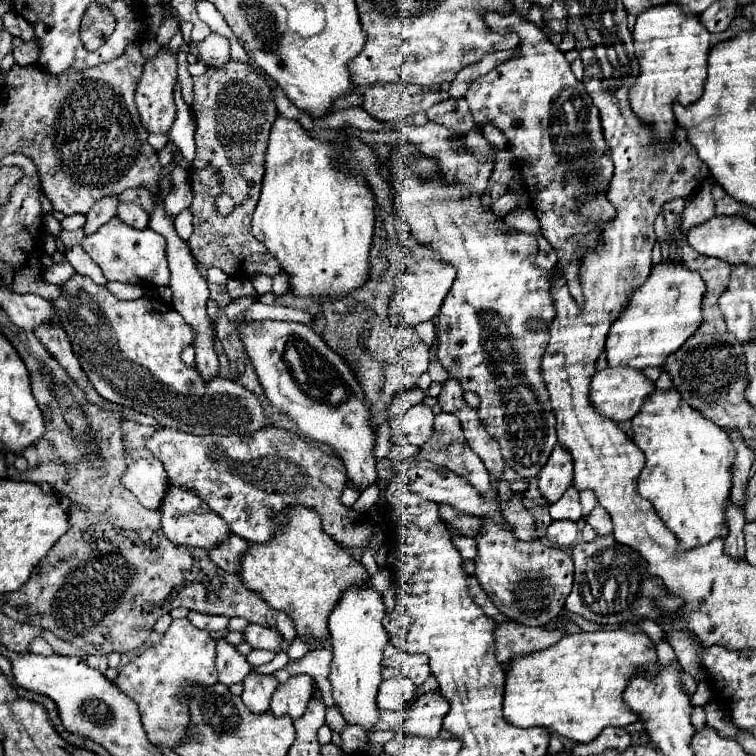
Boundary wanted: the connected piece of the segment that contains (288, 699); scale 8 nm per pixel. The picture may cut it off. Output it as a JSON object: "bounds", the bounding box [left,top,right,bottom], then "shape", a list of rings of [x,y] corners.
{"bounds":[271,675,313,719],"shape":[[[293,675],[285,683],[279,683],[271,697],[271,713],[281,717],[289,715],[291,719],[299,719],[309,699],[313,697],[313,679],[309,675]]]}

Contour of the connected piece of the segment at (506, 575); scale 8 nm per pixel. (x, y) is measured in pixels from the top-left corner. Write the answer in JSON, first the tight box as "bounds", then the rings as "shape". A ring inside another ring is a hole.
{"bounds":[475,517,573,627],"shape":[[[481,517],[481,533],[475,541],[475,577],[507,619],[529,627],[543,627],[559,617],[573,585],[573,559],[563,549],[549,545],[541,537],[521,541],[505,519],[497,523],[491,517]]]}

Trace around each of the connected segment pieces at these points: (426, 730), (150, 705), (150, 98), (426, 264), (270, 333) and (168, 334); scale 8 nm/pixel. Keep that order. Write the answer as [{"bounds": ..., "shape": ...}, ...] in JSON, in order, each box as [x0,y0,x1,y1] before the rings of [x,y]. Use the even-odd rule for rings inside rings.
[{"bounds":[401,691,447,737],"shape":[[[431,691],[415,699],[415,703],[405,711],[405,721],[401,733],[405,737],[437,737],[441,731],[441,719],[447,713],[447,703],[441,693]]]},{"bounds":[115,619,215,747],"shape":[[[173,619],[163,639],[143,651],[133,663],[125,665],[115,679],[115,685],[137,703],[149,741],[165,747],[179,745],[189,725],[189,709],[185,703],[177,701],[179,695],[183,695],[189,685],[209,687],[215,683],[215,639],[209,633],[193,627],[189,619]]]},{"bounds":[135,45,177,133],"shape":[[[163,45],[155,57],[145,61],[145,69],[141,73],[141,81],[135,91],[137,111],[141,115],[141,123],[147,131],[167,133],[171,123],[175,121],[175,103],[173,103],[175,83],[177,83],[177,55],[171,53],[167,49],[167,45]]]},{"bounds":[389,259,455,325],"shape":[[[419,259],[417,263],[409,265],[395,283],[395,291],[389,301],[389,321],[393,325],[417,325],[433,319],[439,313],[453,281],[455,281],[455,269],[453,265],[447,265],[443,261]]]},{"bounds":[225,297,377,489],"shape":[[[249,297],[233,299],[225,307],[225,315],[231,323],[239,325],[243,349],[271,407],[287,415],[301,437],[333,447],[333,451],[345,461],[347,477],[355,481],[359,489],[375,483],[377,461],[373,457],[373,449],[377,431],[371,421],[371,405],[365,399],[365,393],[361,393],[361,385],[345,359],[329,349],[311,325],[293,321],[239,319],[251,305],[253,301]]]},{"bounds":[53,275,267,435],"shape":[[[75,275],[63,285],[63,297],[53,303],[57,305],[57,311],[61,315],[61,327],[69,335],[81,367],[87,371],[89,381],[93,383],[97,393],[107,401],[131,407],[143,415],[151,415],[155,417],[159,427],[173,427],[193,435],[243,435],[267,425],[261,403],[239,381],[223,377],[203,381],[195,369],[187,367],[181,361],[181,351],[183,347],[193,343],[195,333],[181,319],[181,315],[163,301],[149,297],[137,301],[119,301],[103,285],[93,283],[89,277]]]}]

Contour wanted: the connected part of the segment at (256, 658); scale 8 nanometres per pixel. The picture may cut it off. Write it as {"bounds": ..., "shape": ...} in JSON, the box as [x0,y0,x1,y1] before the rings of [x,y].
{"bounds":[247,649,275,667],"shape":[[[255,649],[255,651],[251,651],[251,653],[247,655],[247,661],[249,661],[253,667],[259,667],[259,665],[269,663],[273,657],[275,657],[275,651],[259,651],[259,649]]]}

